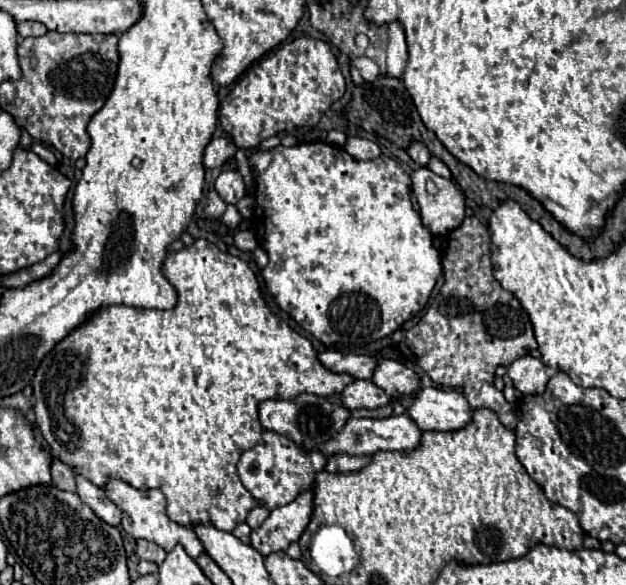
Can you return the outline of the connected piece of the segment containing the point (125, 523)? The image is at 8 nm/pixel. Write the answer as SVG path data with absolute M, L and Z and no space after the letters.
M110 478L102 490L122 510L122 516L124 516L122 518L122 528L132 538L144 538L144 540L156 542L166 552L170 552L176 544L182 544L190 558L198 558L200 554L204 554L204 546L198 540L196 532L192 528L184 528L184 526L172 522L166 516L166 498L164 498L164 494L160 490L138 490L138 488L132 488L130 484L126 484L122 480L114 480L114 478Z

